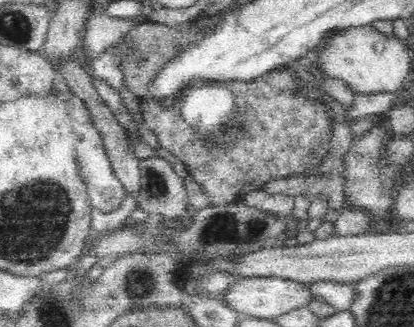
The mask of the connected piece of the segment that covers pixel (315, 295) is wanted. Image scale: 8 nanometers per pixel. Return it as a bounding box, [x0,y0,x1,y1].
[308,281,356,311]

